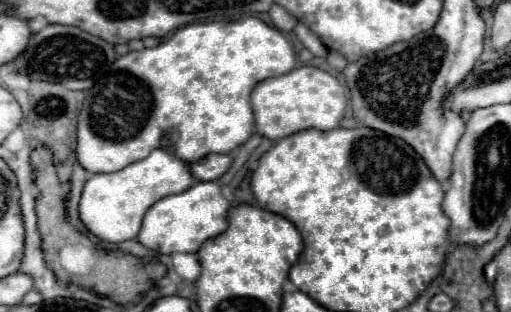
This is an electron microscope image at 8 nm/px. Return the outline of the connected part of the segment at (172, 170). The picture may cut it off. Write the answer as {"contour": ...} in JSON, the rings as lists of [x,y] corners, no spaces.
{"contour":[[[154,149],[146,159],[134,161],[120,171],[114,173],[96,173],[88,179],[80,199],[80,219],[90,233],[108,243],[120,243],[134,239],[142,227],[144,213],[152,207],[152,203],[162,197],[176,195],[192,187],[196,179],[190,173],[190,165],[176,155]]]}

